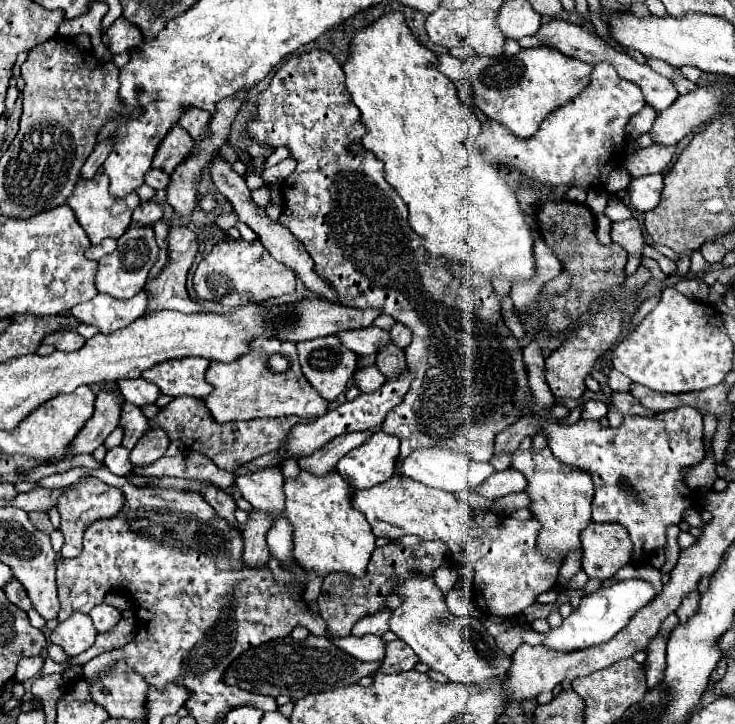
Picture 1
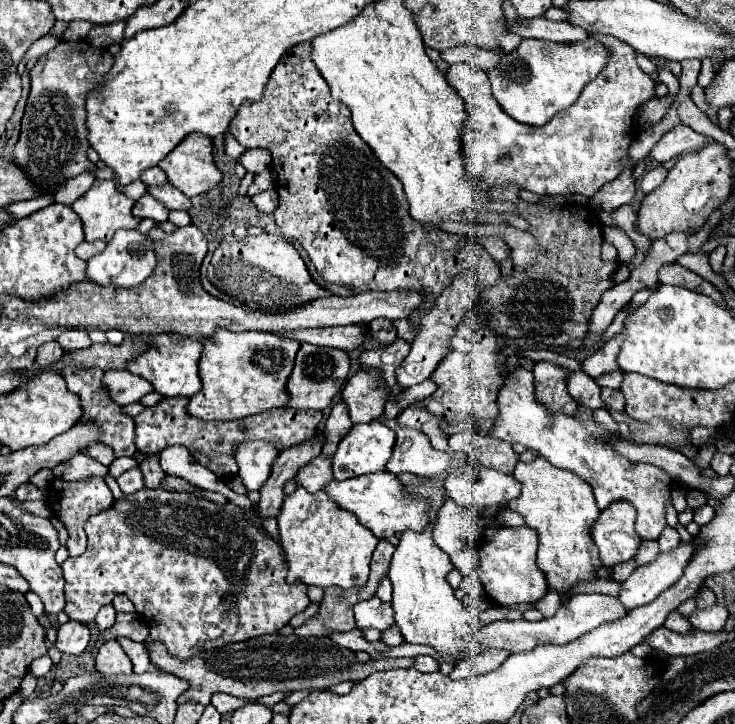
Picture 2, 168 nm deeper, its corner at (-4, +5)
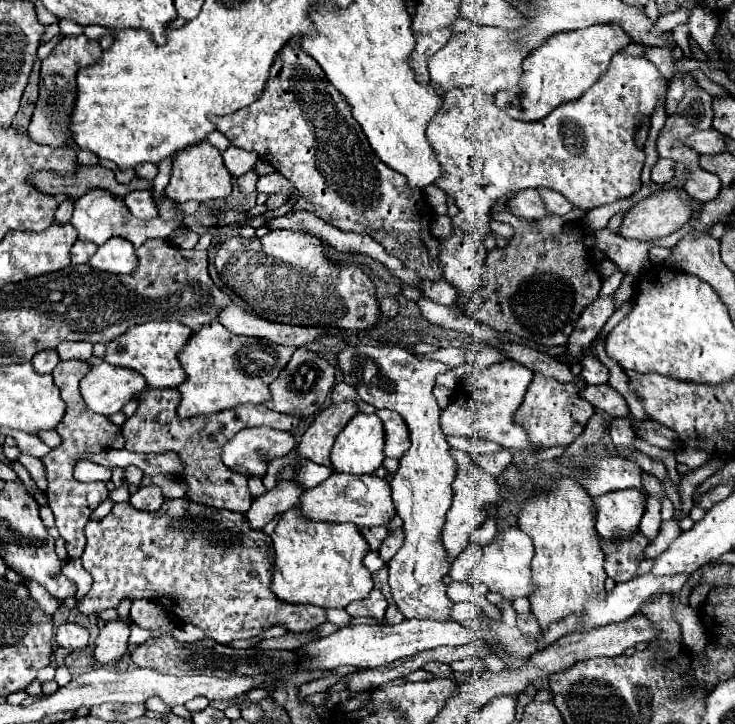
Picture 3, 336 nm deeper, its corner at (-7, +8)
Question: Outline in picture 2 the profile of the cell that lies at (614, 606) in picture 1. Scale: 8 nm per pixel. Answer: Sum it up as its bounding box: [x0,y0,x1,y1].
[617,542,695,610]

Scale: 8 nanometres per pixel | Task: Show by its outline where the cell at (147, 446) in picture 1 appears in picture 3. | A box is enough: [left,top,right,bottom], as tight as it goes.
[130,487,164,513]

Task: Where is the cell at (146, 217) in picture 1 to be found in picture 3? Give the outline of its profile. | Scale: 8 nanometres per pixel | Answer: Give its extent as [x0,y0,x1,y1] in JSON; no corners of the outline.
[124,191,158,219]

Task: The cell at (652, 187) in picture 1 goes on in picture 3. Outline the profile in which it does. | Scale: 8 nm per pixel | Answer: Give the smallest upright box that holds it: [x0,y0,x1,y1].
[652,159,674,185]

